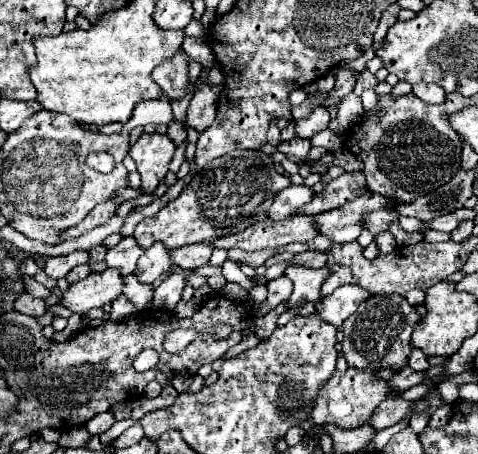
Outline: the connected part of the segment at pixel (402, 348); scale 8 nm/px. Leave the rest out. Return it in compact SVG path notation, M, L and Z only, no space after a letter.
M386 294L386 296L370 296L356 314L344 320L342 332L342 354L348 362L348 366L358 370L380 370L380 368L392 368L400 370L408 364L408 356L412 352L410 336L414 330L414 324L420 320L420 314L408 300L404 300L398 294Z

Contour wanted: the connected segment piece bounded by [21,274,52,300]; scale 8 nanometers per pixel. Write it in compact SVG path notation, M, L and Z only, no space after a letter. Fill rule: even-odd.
M22 274L21 277L24 282L25 290L34 298L41 298L44 300L52 294L52 291L38 283L33 277L24 274Z

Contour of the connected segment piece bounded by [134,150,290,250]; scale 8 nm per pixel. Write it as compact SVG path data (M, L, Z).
M252 150L230 152L228 156L212 160L198 170L180 196L168 202L156 216L144 218L136 226L134 238L142 248L150 248L160 240L168 250L174 250L186 244L212 242L214 238L226 234L238 234L244 228L266 220L266 210L272 206L272 196L286 186L290 186L290 180L276 170L268 154Z

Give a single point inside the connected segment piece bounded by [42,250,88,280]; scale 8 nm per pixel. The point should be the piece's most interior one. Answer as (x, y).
(57, 267)

